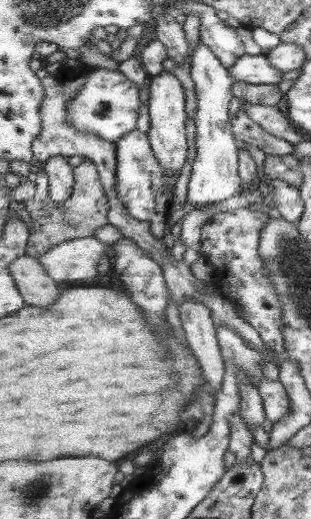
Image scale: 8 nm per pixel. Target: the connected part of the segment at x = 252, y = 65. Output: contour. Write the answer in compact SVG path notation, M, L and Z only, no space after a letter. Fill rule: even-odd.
M245 53L233 66L231 74L235 80L249 84L279 84L283 71L275 68L266 55Z

